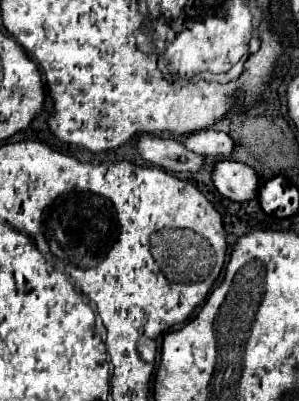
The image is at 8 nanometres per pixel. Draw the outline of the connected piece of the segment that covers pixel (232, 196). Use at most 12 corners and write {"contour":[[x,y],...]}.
{"contour":[[234,160],[216,162],[212,182],[224,198],[254,200],[258,176]]}

